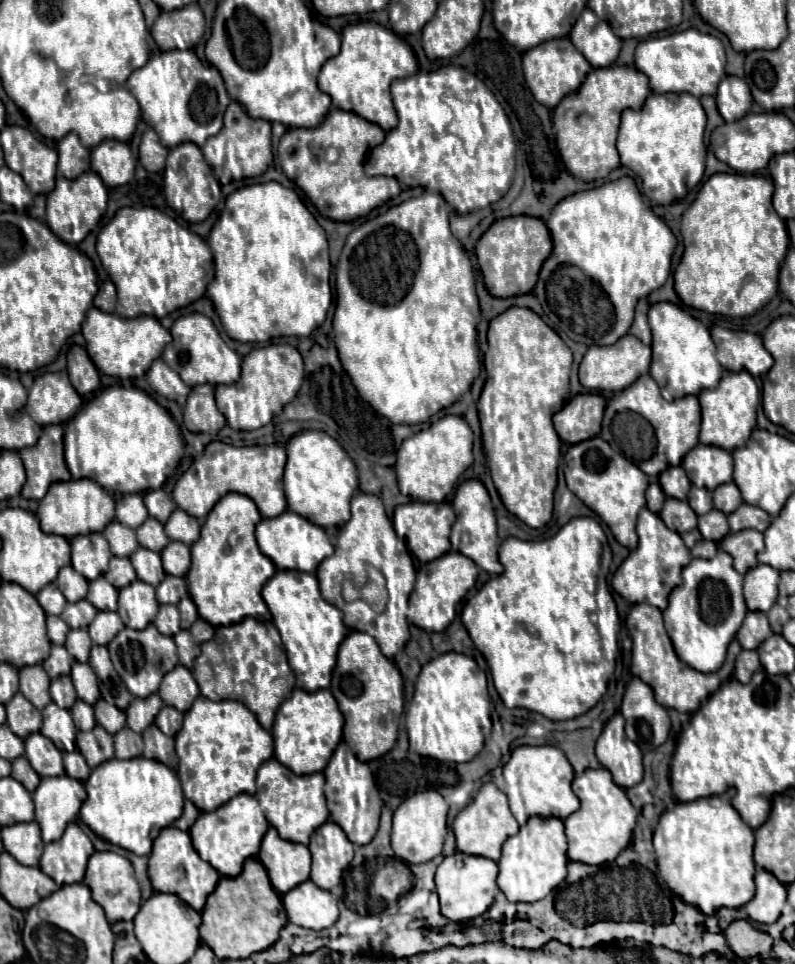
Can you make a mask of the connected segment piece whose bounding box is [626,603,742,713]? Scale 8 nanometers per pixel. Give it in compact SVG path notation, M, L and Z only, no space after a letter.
M648 603L642 605L634 605L626 617L626 627L634 643L632 647L632 665L630 671L636 677L640 677L646 685L652 687L656 701L666 707L666 709L676 709L682 713L694 713L696 709L700 709L700 705L726 681L732 679L734 673L734 661L738 657L738 653L742 651L740 643L734 639L730 643L728 655L726 655L726 663L722 669L718 669L716 673L700 673L696 669L690 669L688 665L684 665L674 649L672 643L666 635L664 623L662 623L662 611L658 607L652 607Z

